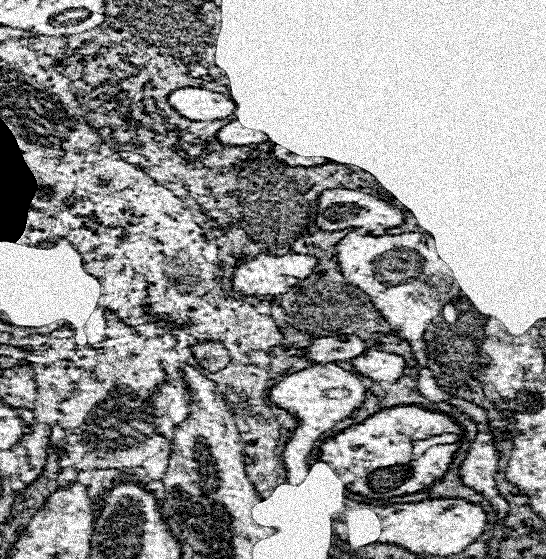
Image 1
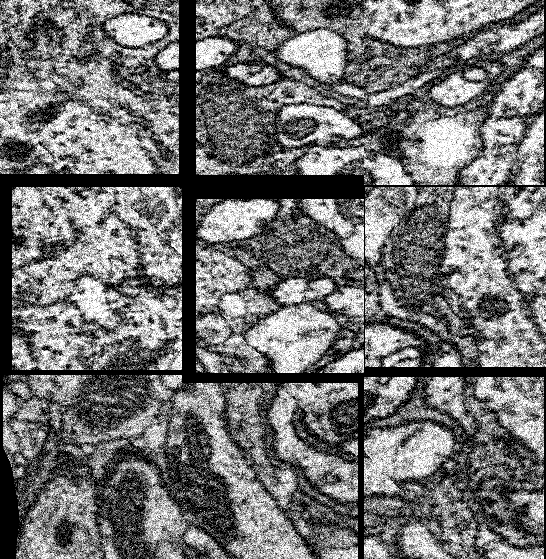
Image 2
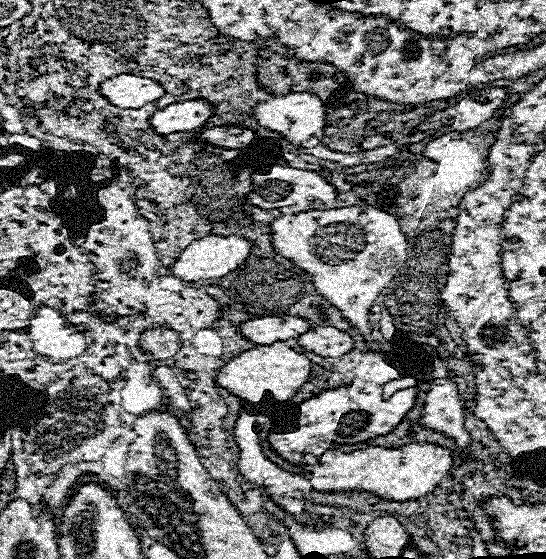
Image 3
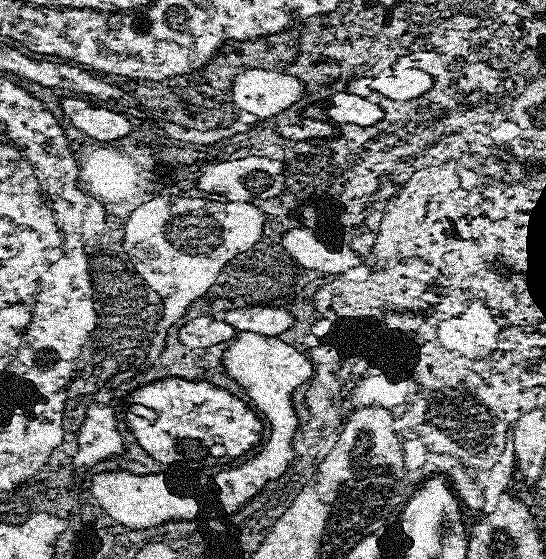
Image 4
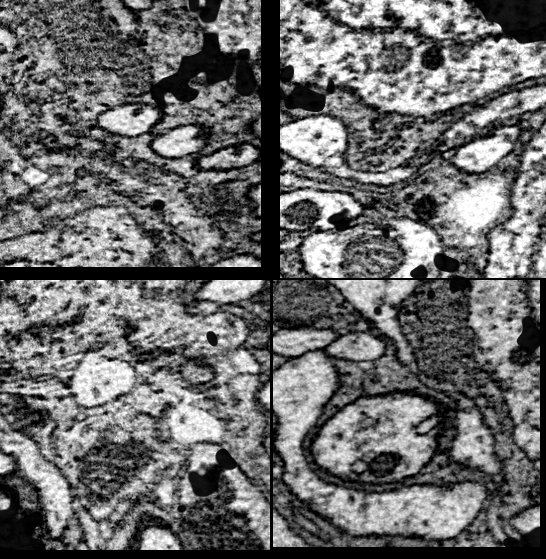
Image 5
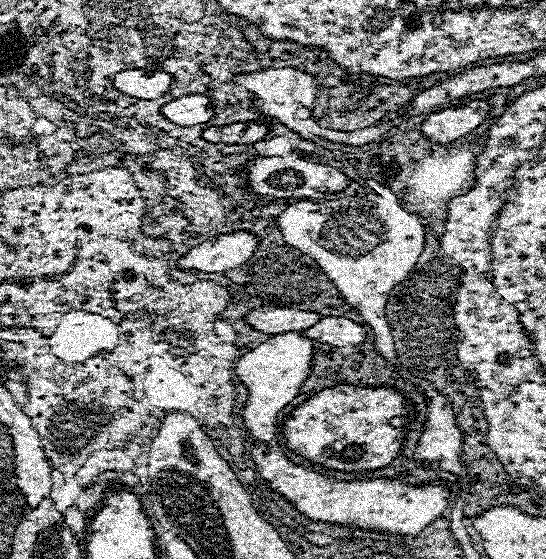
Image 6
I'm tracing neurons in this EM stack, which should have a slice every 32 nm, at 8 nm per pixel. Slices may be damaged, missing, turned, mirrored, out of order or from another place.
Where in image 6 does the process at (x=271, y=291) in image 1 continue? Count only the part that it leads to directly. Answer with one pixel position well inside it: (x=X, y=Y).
(x=226, y=252)

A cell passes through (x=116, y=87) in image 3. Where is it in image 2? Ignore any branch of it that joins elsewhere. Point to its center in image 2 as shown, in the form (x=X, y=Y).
(x=133, y=30)

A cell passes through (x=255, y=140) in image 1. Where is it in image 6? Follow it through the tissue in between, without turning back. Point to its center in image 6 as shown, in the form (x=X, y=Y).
(x=191, y=111)

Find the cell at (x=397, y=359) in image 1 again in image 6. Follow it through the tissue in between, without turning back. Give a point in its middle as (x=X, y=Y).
(x=339, y=333)

